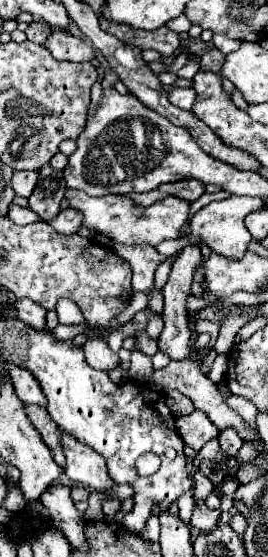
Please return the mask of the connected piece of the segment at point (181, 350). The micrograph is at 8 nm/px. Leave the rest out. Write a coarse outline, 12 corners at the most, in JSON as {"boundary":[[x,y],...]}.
{"boundary":[[197,245],[177,253],[163,287],[165,329],[159,349],[171,359],[191,353],[185,301],[195,269]]}

